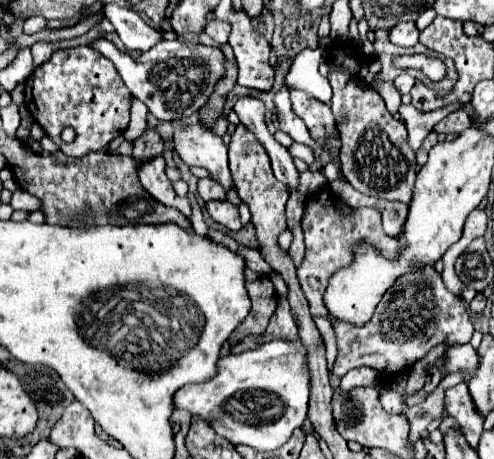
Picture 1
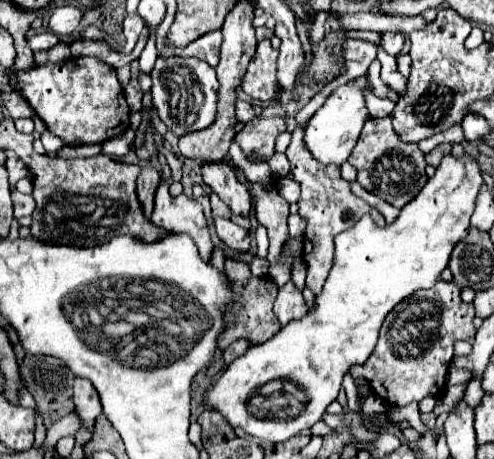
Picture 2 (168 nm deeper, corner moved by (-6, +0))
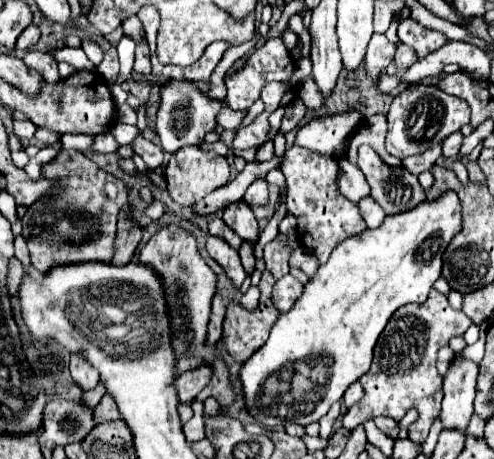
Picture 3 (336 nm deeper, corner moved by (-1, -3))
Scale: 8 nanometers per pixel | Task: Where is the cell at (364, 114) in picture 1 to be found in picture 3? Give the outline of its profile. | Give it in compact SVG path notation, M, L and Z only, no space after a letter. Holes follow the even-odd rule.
M361 145L357 153L357 167L365 175L371 197L389 213L403 213L417 203L425 201L425 189L421 187L417 175L401 167L391 167L373 151L371 145Z

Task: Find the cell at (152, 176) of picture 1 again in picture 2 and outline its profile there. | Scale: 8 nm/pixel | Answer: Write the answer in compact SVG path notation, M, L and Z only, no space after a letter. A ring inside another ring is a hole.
M164 182L158 186L154 202L156 206L152 214L152 224L164 228L166 234L188 234L196 242L202 260L210 262L214 246L210 240L206 218L202 214L202 206L184 194L172 198Z

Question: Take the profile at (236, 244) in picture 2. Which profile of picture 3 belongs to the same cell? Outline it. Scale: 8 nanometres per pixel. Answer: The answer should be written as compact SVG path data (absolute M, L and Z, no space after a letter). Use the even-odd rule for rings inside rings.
M209 235L207 251L227 271L227 275L233 279L233 283L237 287L241 287L241 283L245 279L245 269L241 265L241 257L239 257L237 249L233 249L229 243L225 243L225 239Z

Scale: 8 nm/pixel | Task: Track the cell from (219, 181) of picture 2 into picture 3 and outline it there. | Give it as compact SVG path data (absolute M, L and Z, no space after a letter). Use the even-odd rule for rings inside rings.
M243 201L237 203L229 203L223 209L223 221L241 237L241 239L249 239L249 241L257 241L257 219L251 211L249 205L245 205Z

